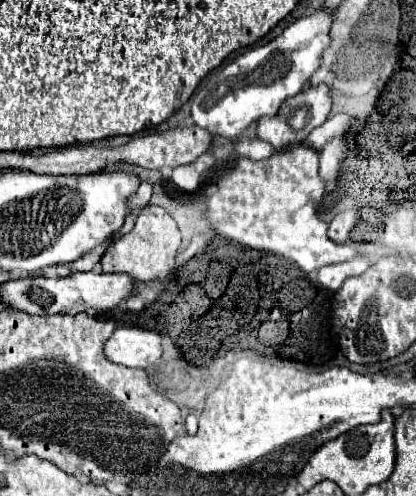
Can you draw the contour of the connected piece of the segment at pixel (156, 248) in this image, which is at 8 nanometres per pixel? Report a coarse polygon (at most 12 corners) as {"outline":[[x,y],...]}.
{"outline":[[148,205],[134,229],[108,247],[102,271],[166,279],[180,231]]}

